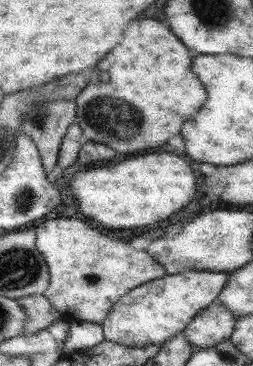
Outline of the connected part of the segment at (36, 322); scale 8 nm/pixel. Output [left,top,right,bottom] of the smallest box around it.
[17,295,60,336]

